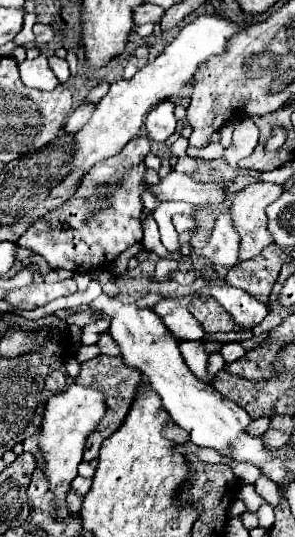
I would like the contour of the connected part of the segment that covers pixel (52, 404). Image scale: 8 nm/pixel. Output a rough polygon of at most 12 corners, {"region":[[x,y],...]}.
{"region":[[99,387],[47,401],[39,447],[65,517],[65,491],[107,411]]}

